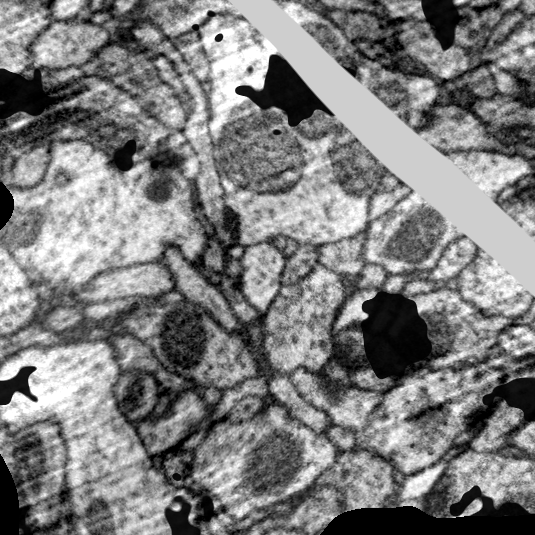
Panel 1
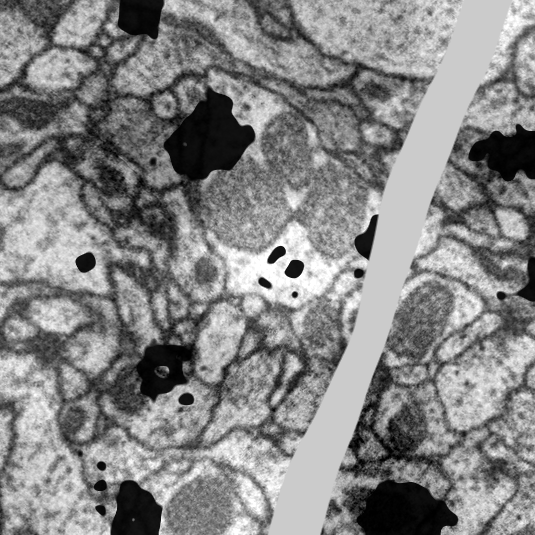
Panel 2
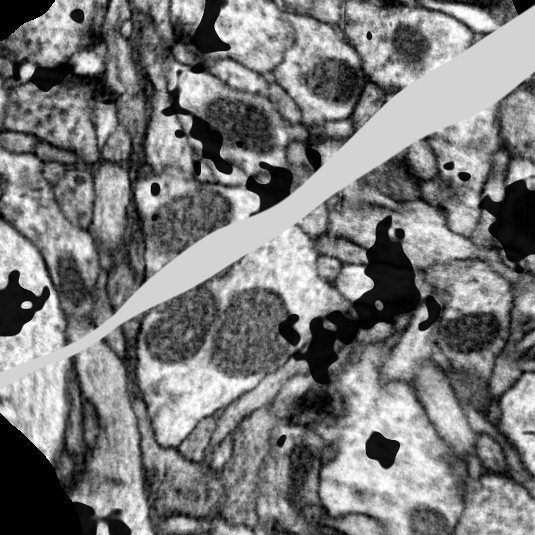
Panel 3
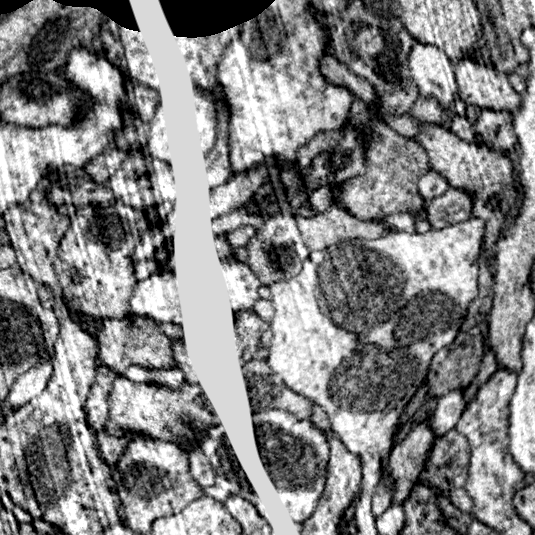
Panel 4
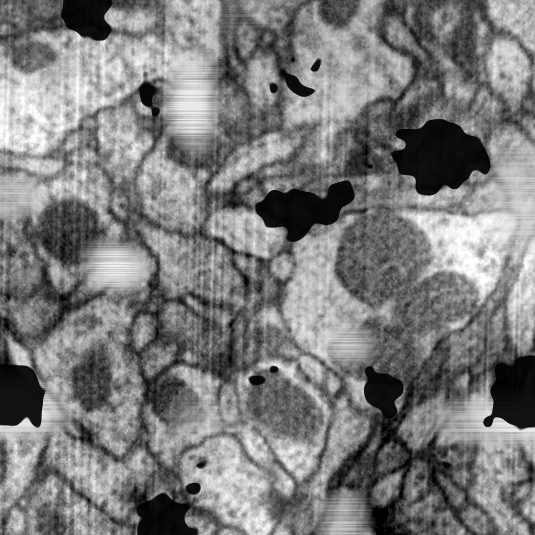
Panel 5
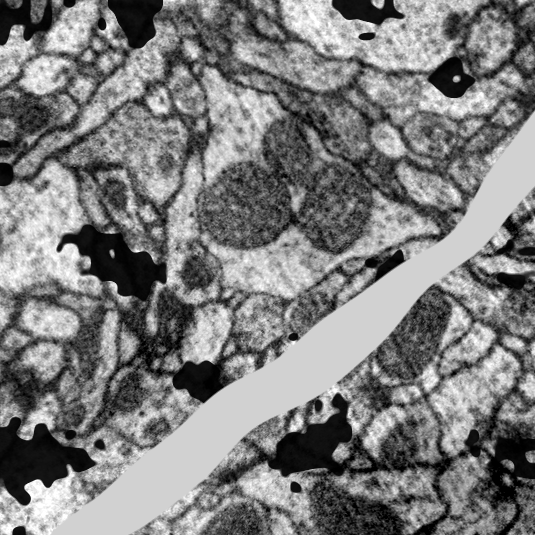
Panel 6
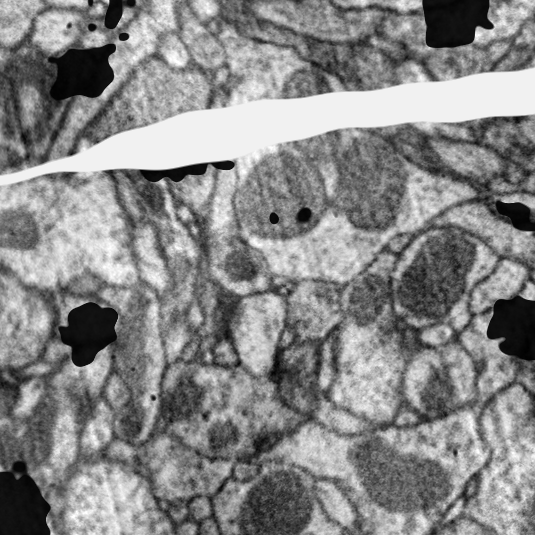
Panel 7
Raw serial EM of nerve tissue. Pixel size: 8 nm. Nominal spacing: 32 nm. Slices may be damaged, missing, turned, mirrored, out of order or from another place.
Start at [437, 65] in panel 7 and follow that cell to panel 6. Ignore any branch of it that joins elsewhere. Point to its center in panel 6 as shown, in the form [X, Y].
[437, 138]

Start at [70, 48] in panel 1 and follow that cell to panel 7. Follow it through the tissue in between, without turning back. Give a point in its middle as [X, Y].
[55, 31]

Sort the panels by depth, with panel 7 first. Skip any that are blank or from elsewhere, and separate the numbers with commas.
7, 6, 4, 2, 5, 3, 1

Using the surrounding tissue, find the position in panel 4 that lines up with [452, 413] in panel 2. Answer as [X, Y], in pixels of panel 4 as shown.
[174, 524]

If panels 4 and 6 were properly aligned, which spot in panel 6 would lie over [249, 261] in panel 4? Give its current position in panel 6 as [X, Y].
[193, 303]

